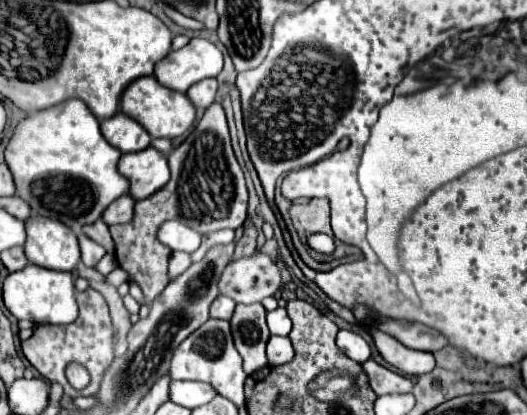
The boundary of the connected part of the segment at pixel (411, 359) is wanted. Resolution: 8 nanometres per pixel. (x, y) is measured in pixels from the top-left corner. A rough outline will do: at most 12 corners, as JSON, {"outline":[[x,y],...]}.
{"outline":[[370,327],[376,349],[406,375],[430,373],[432,353],[408,349]]}

